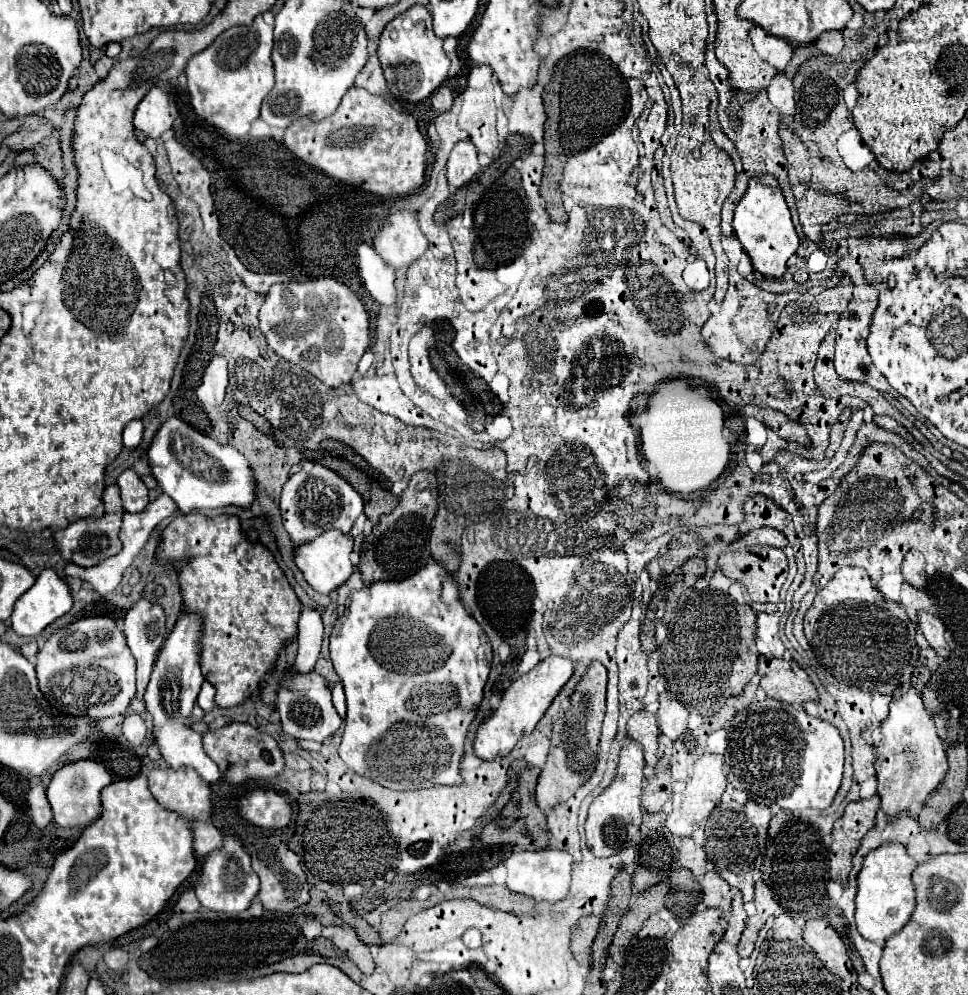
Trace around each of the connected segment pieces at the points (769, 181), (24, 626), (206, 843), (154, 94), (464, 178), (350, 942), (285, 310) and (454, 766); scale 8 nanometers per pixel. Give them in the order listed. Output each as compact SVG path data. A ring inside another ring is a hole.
M769 174L757 176L749 182L747 194L741 198L741 202L735 208L733 218L733 232L743 244L745 252L751 258L753 268L765 276L765 278L781 278L787 270L787 260L791 254L795 254L799 246L799 238L795 232L795 226L791 222L789 208L785 204L785 198L781 194L781 188L777 180Z
M43 570L37 576L37 584L17 600L17 608L11 616L11 628L19 636L37 636L53 620L67 614L73 606L71 592L57 576L55 570Z
M153 768L147 772L147 780L149 780L149 790L155 796L155 800L163 808L181 814L189 822L191 832L193 832L193 848L199 856L205 856L211 850L221 846L221 832L211 822L211 790L199 778L199 774L195 770L191 770L191 768L181 768L181 770Z
M151 88L135 110L135 128L149 138L159 138L171 128L179 116L173 96L159 88Z
M459 140L447 160L447 180L451 186L459 188L467 184L475 174L479 172L479 162L477 162L477 150L473 148L471 140Z
M325 926L323 928L323 936L329 938L363 974L371 974L375 964L371 958L371 952L367 948L367 944L363 944L355 930L349 926Z
M315 278L307 282L293 282L293 284L273 284L265 296L265 302L259 310L259 330L267 338L267 344L273 352L279 352L283 360L299 364L315 378L319 378L327 386L341 386L351 380L357 370L357 362L361 360L363 352L369 346L369 316L355 296L345 284L337 282L335 278ZM319 312L325 314L323 320L317 320Z
M429 562L417 574L401 582L377 582L377 584L371 584L369 588L361 588L353 592L349 612L345 612L339 618L339 636L331 636L331 660L347 696L347 718L345 718L343 742L339 746L339 756L353 772L391 790L421 790L421 788L431 788L437 784L461 782L459 760L463 756L463 742L465 742L467 728L473 722L475 712L483 698L483 686L487 682L489 666L491 666L491 644L489 644L487 634L481 630L481 626L459 604L457 584L453 582L449 572L441 564Z

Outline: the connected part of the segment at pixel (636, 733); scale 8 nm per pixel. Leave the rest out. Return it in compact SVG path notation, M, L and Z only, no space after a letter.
M635 712L627 722L627 734L629 738L633 738L635 742L643 746L647 766L655 766L657 764L657 734L659 734L655 716L645 716L641 712Z

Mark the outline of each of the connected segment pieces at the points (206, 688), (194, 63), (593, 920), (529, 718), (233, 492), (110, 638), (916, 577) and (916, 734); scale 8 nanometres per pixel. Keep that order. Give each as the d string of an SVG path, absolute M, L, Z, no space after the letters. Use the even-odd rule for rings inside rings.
M207 680L203 682L203 686L201 686L201 692L199 692L199 700L197 700L197 704L205 710L205 712L209 712L213 706L215 706L215 688L213 688L213 684L209 684Z
M257 16L251 26L233 26L225 30L209 48L195 54L185 68L193 110L227 136L245 138L249 122L259 116L261 102L275 84L271 48L273 26L265 24L263 16ZM243 52L249 54L243 56Z
M583 916L577 926L573 928L571 934L571 952L575 956L575 960L583 966L589 966L591 962L591 944L593 938L597 934L601 918L599 916Z
M545 658L545 664L513 680L509 688L503 692L499 706L493 708L491 716L479 724L473 740L473 754L481 760L495 760L507 756L523 736L533 732L535 724L541 720L547 706L551 704L551 700L557 696L557 692L560 692L571 674L573 664L569 658Z
M175 416L167 418L155 432L147 458L159 488L177 502L183 514L203 508L223 508L229 504L247 508L255 500L255 478L247 460L235 448L221 446L217 440L197 432Z
M107 616L81 618L65 628L53 632L53 636L37 652L37 678L45 698L65 714L89 714L93 718L125 714L129 702L135 696L135 658L129 652L123 632Z
M909 550L903 558L903 566L901 566L901 574L905 578L905 582L909 582L915 588L925 588L925 558L921 552L917 550Z
M903 682L895 688L889 704L889 716L881 722L881 742L875 748L875 772L877 772L877 794L881 808L887 816L895 816L903 810L919 814L929 794L939 786L947 772L947 758L943 756L943 740L935 732L931 714L925 718L925 706L919 690Z

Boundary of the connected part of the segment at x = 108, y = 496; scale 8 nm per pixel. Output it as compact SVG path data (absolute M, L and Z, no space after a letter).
M115 484L107 486L103 490L103 504L105 506L113 506L113 514L105 512L101 518L97 520L77 520L75 524L71 524L65 530L57 530L53 532L53 540L55 540L55 548L61 556L65 556L67 562L73 562L77 566L93 566L113 554L117 554L121 550L121 542L119 542L119 530L121 530L121 514L123 514L123 504L119 498L119 488Z

